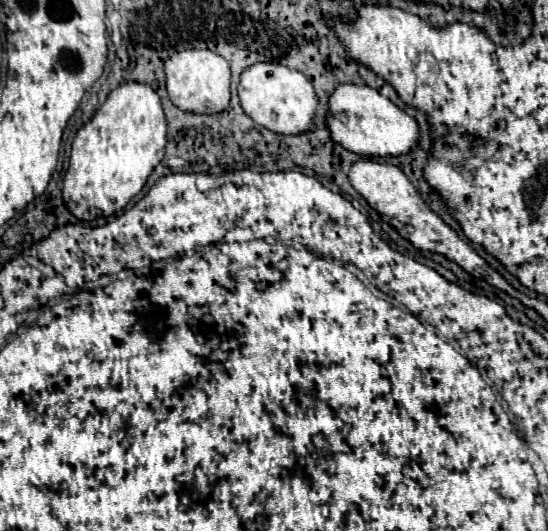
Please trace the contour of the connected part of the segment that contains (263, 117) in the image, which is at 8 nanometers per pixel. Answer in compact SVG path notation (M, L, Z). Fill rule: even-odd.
M260 62L242 72L238 84L238 96L244 112L260 126L276 134L304 134L314 128L314 114L318 96L312 82L298 70L290 70L282 64Z

